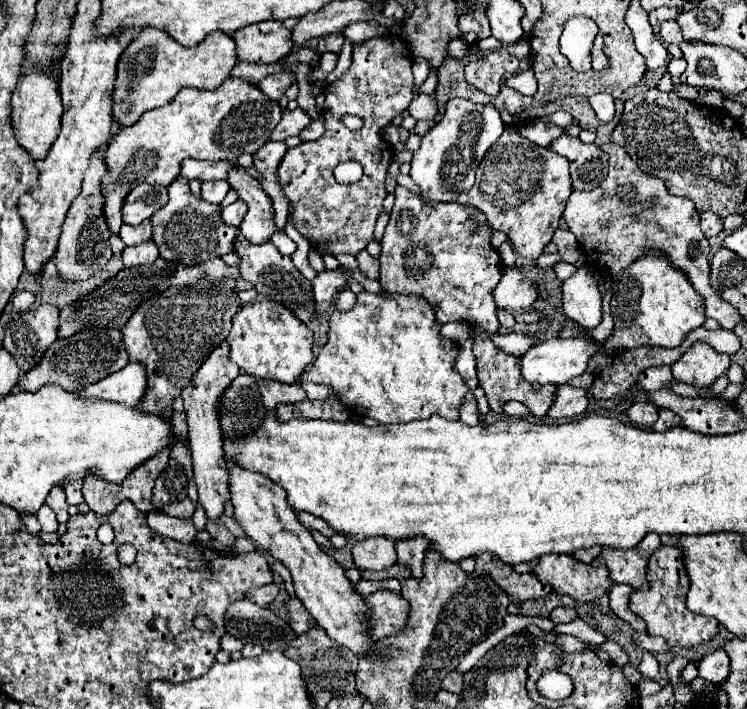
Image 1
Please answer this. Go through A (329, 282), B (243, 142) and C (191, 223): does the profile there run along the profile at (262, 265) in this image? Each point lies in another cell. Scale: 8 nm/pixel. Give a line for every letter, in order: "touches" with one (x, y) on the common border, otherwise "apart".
A: touches (313, 299)
B: apart
C: touches (233, 241)

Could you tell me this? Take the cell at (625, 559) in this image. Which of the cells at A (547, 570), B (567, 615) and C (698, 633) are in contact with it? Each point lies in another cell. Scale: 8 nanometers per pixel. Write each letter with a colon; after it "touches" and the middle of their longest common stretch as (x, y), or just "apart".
A: touches (608, 572)
B: apart
C: touches (646, 572)

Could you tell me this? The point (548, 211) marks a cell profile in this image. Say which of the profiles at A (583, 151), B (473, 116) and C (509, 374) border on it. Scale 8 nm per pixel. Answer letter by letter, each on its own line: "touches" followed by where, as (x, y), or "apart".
A: touches (568, 163)
B: touches (483, 159)
C: apart

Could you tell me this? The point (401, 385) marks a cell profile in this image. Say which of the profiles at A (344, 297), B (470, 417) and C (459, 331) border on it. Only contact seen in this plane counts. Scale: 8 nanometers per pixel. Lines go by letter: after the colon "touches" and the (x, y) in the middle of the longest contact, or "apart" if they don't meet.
A: touches (350, 308)
B: touches (462, 403)
C: touches (447, 337)

